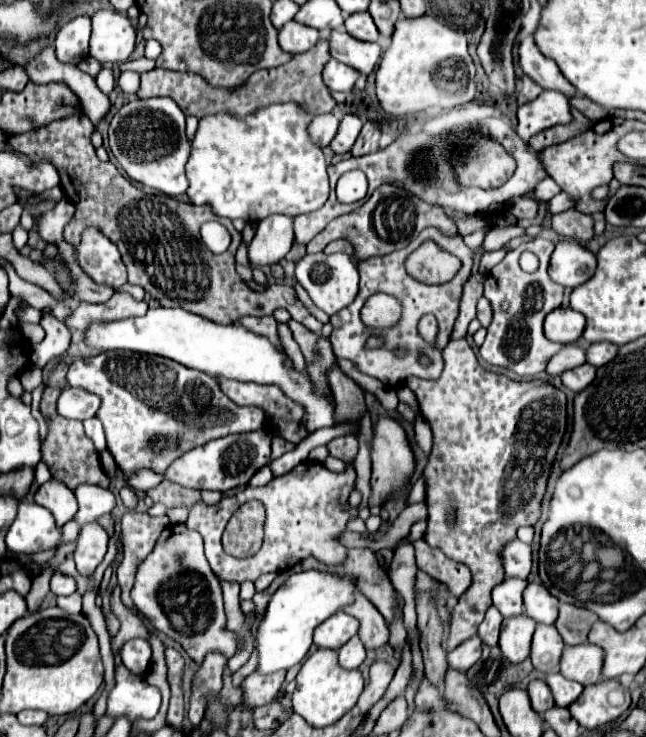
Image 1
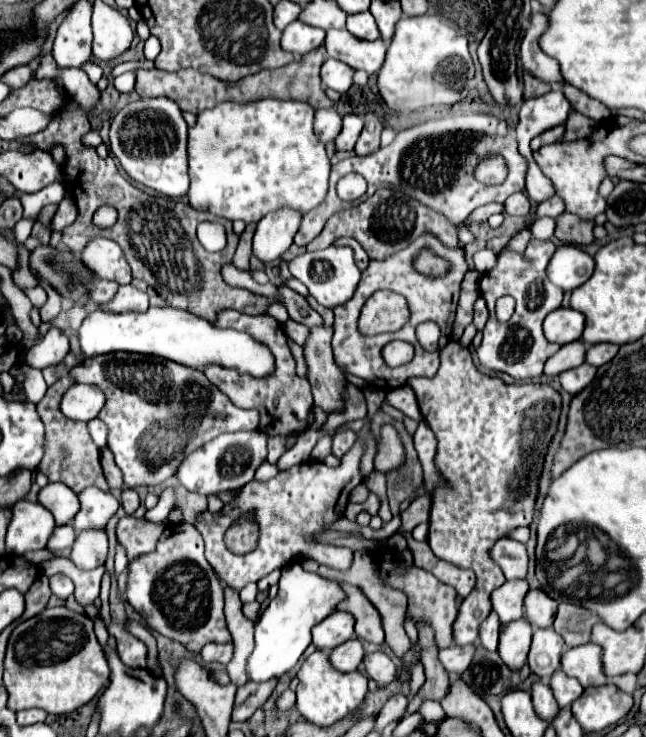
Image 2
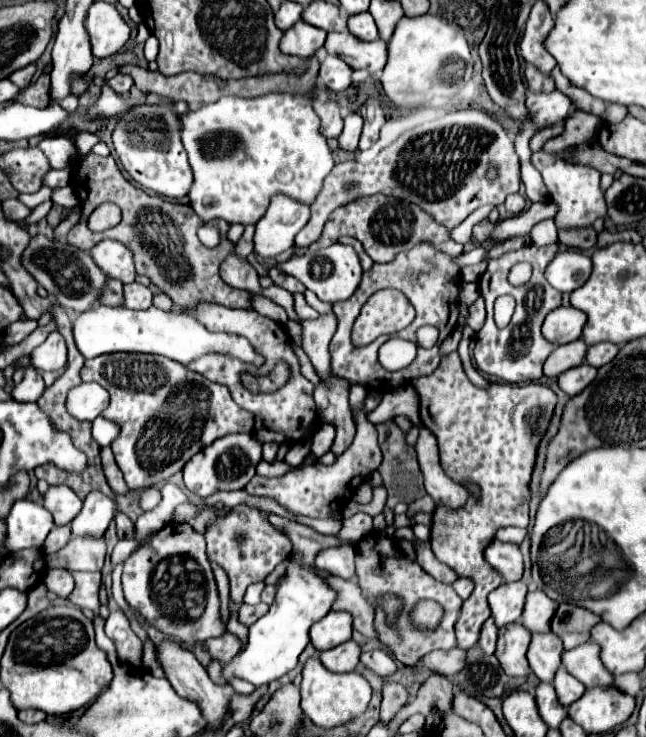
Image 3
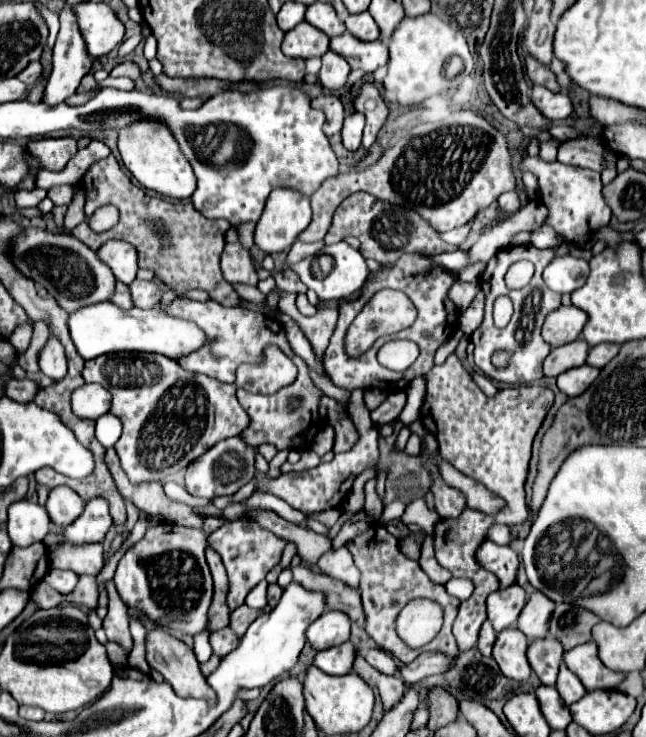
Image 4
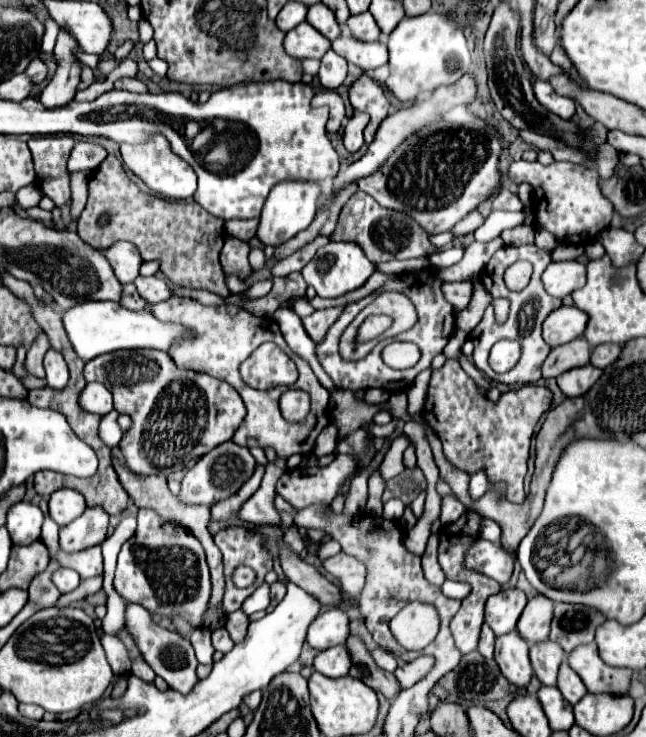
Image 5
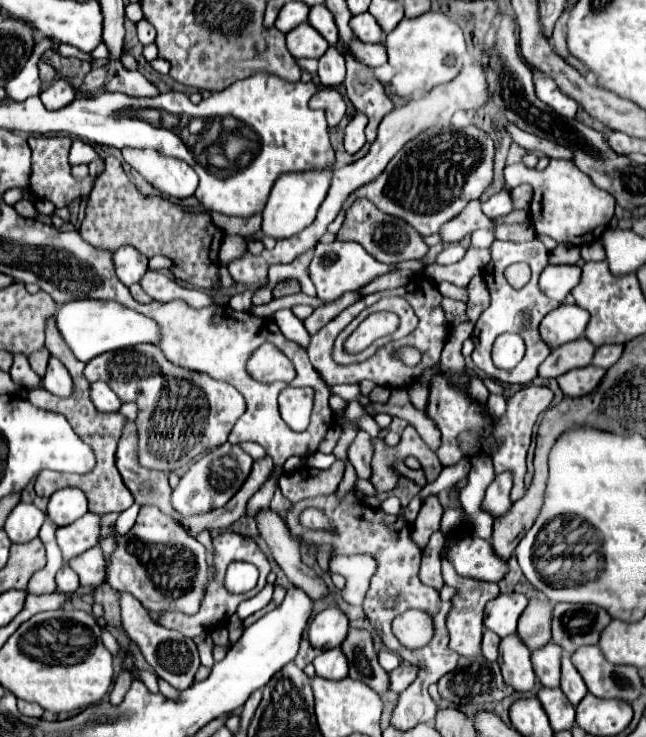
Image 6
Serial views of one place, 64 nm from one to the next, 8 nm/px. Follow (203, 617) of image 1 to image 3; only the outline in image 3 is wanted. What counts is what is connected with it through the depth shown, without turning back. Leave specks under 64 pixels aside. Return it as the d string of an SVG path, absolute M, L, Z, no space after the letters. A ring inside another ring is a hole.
M170 522L162 530L150 536L150 540L142 546L138 546L126 560L122 570L122 590L126 602L142 614L156 630L160 630L166 636L172 636L180 642L206 642L208 638L222 636L226 632L226 626L220 622L218 614L218 592L216 582L212 576L210 562L206 558L206 542L200 532L196 532L190 524L178 524Z

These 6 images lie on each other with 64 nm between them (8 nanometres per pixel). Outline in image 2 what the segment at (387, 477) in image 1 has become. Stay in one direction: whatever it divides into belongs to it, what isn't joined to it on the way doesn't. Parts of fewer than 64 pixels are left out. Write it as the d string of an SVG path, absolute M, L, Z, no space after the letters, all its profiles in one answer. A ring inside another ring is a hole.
M384 426L380 436L382 440L378 442L378 454L374 460L374 468L380 472L388 472L402 464L404 450L402 450L402 444L400 444L400 438L394 426Z

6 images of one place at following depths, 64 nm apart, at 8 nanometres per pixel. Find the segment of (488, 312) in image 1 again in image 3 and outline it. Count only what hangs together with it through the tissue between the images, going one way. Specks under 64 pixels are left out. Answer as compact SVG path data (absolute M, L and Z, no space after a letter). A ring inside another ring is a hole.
M478 296L476 302L468 308L468 316L466 316L466 326L472 328L472 330L480 330L482 324L484 324L484 318L486 318L486 310L484 310L484 298Z

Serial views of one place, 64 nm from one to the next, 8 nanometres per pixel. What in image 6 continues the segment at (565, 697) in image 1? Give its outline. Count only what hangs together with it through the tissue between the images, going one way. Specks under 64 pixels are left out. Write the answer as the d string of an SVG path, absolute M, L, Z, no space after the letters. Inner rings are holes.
M568 652L562 654L562 682L560 682L560 690L566 694L566 698L574 706L588 694L588 688L586 688L586 684L582 680L580 672L574 668Z

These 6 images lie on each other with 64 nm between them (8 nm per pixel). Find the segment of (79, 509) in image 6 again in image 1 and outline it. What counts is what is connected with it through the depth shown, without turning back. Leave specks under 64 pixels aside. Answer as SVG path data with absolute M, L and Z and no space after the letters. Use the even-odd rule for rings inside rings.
M48 480L46 484L42 484L34 500L36 504L48 508L54 514L58 528L70 522L78 512L78 502L74 492L70 488L64 488L64 484L60 484L58 480Z

